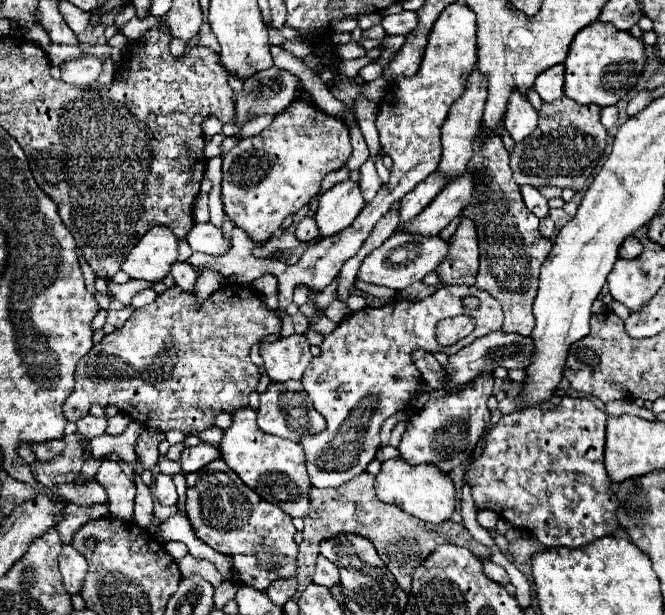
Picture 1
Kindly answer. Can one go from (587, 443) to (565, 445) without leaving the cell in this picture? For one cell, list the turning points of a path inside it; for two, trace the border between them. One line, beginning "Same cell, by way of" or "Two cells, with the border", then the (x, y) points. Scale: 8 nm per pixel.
Same cell, by way of (576, 433)

